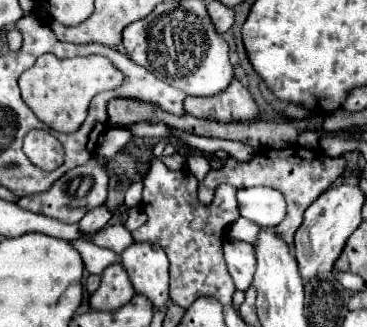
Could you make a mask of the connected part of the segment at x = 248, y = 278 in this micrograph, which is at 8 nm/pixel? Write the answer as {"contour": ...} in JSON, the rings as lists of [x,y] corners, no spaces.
{"contour":[[[226,240],[224,242],[224,258],[228,264],[228,272],[238,290],[248,290],[252,284],[256,260],[254,260],[254,246],[240,240]]]}

